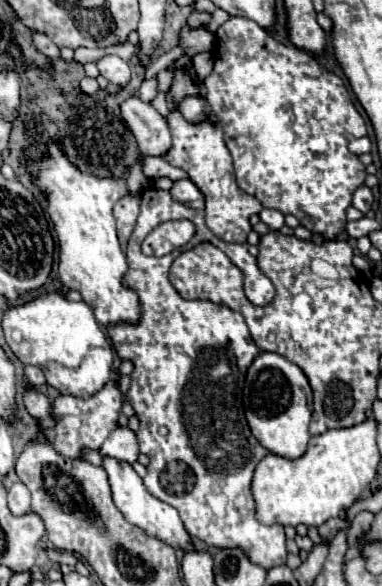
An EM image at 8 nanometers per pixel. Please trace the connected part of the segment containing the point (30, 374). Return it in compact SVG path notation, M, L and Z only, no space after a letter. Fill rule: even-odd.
M27 366L25 368L25 380L31 384L31 386L41 386L45 384L45 374L41 368L37 366Z

